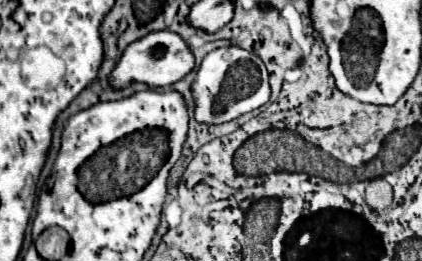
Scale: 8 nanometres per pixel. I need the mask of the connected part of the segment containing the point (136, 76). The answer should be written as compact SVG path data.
M153 31L153 33L147 33L145 37L133 41L121 53L121 57L115 63L113 71L109 73L107 81L109 81L109 87L113 91L125 89L133 81L147 83L153 89L155 87L169 87L169 85L177 83L179 79L183 79L193 67L195 67L195 57L177 33L173 33L173 31Z

